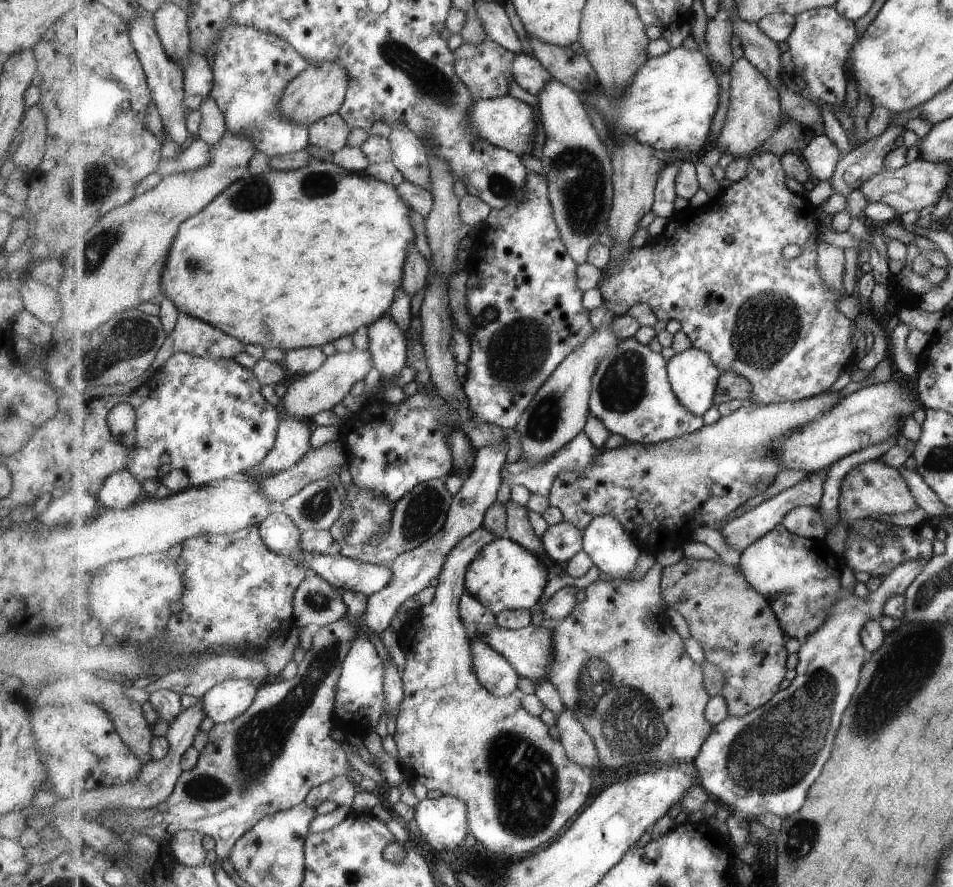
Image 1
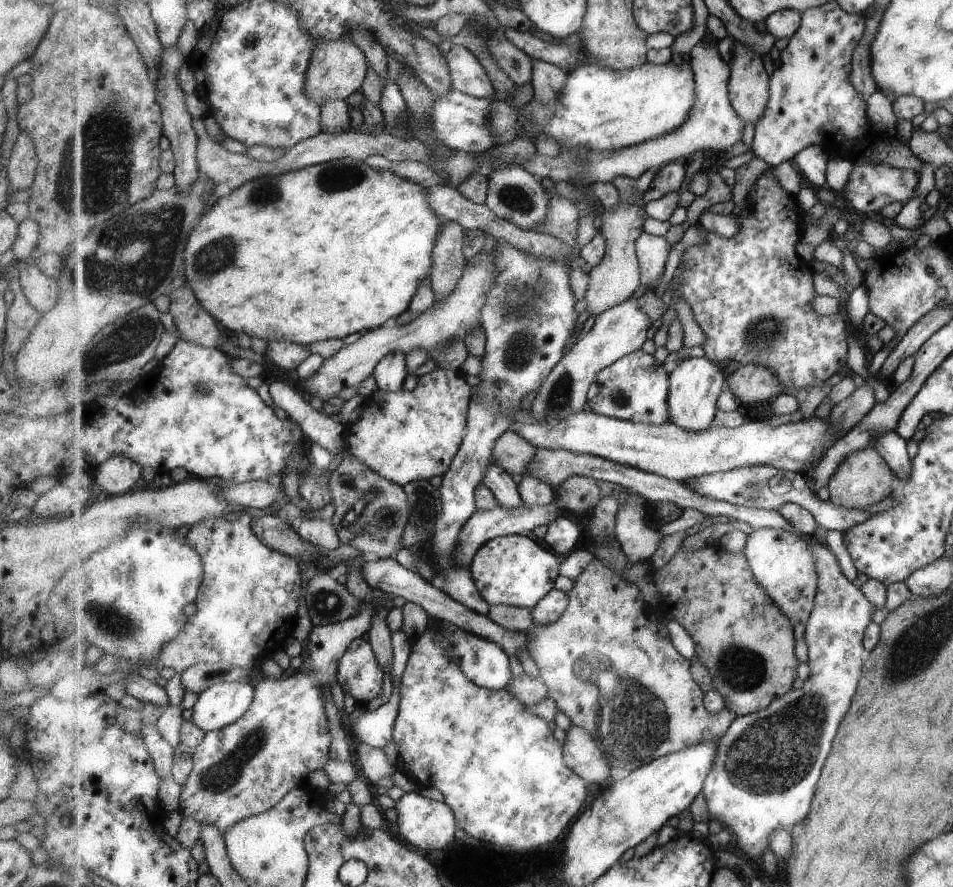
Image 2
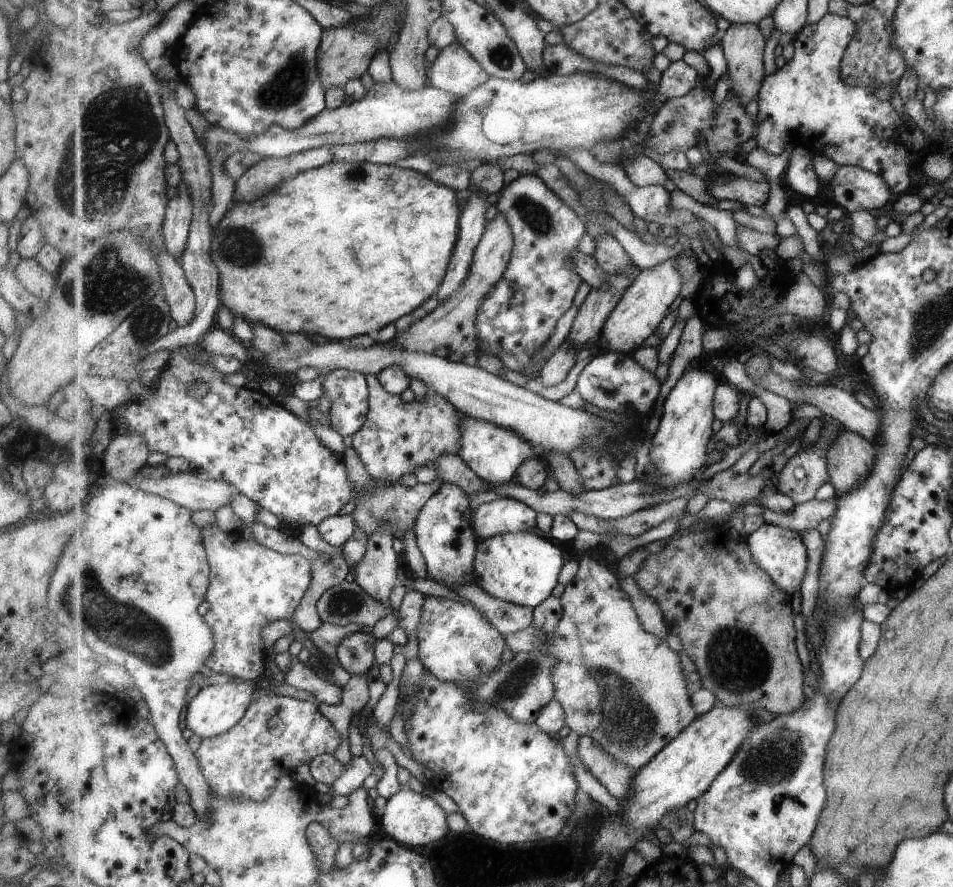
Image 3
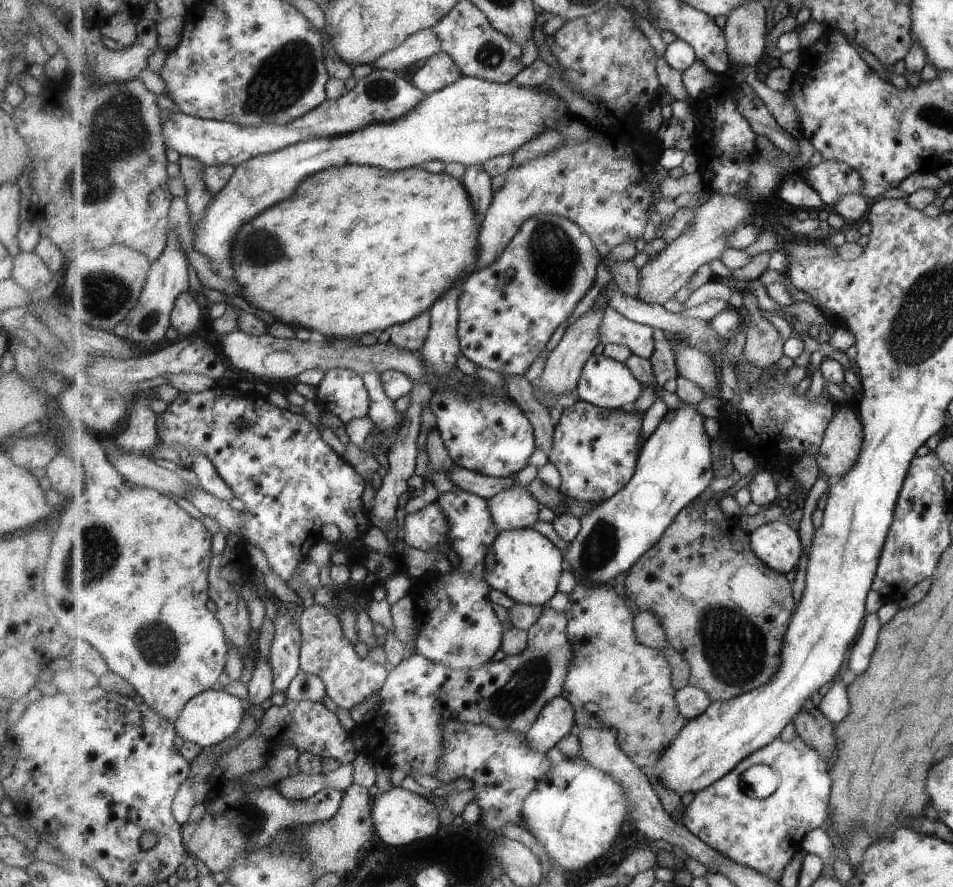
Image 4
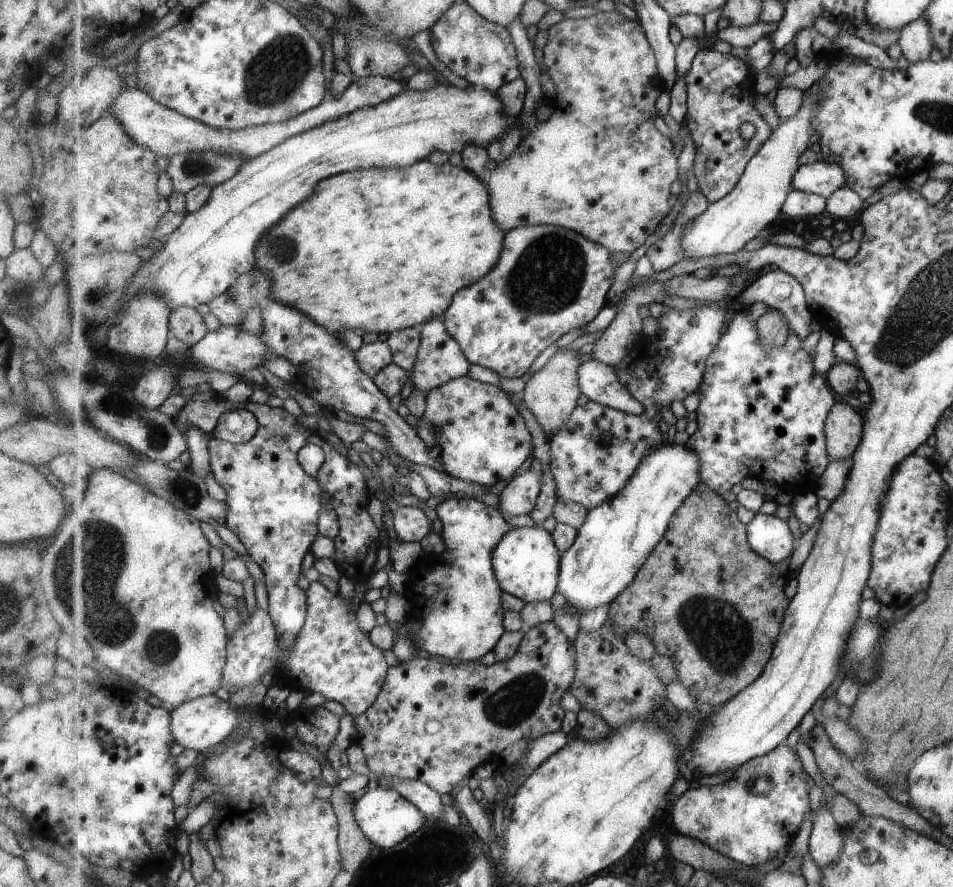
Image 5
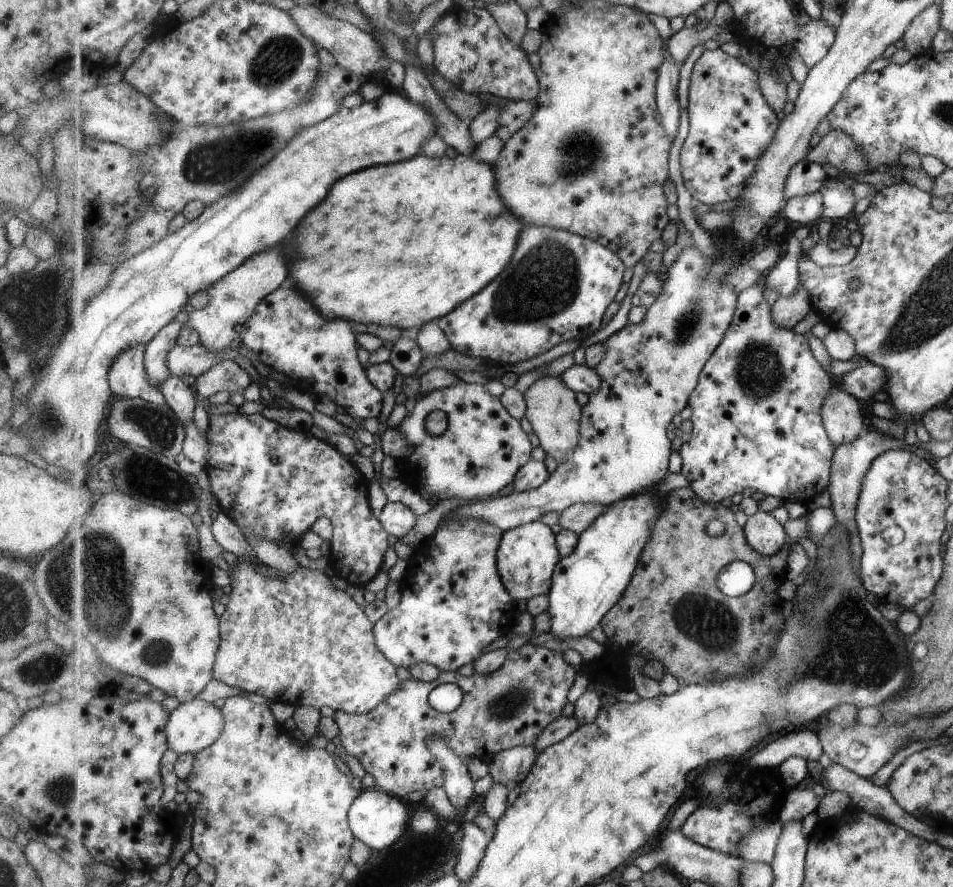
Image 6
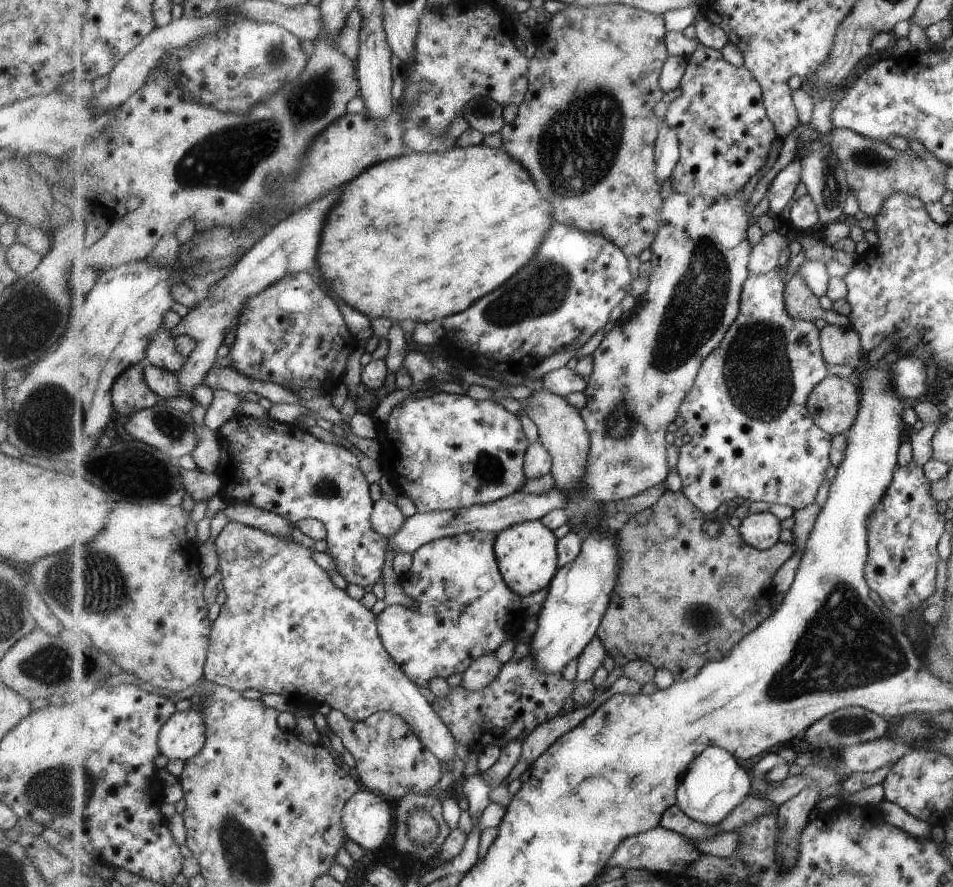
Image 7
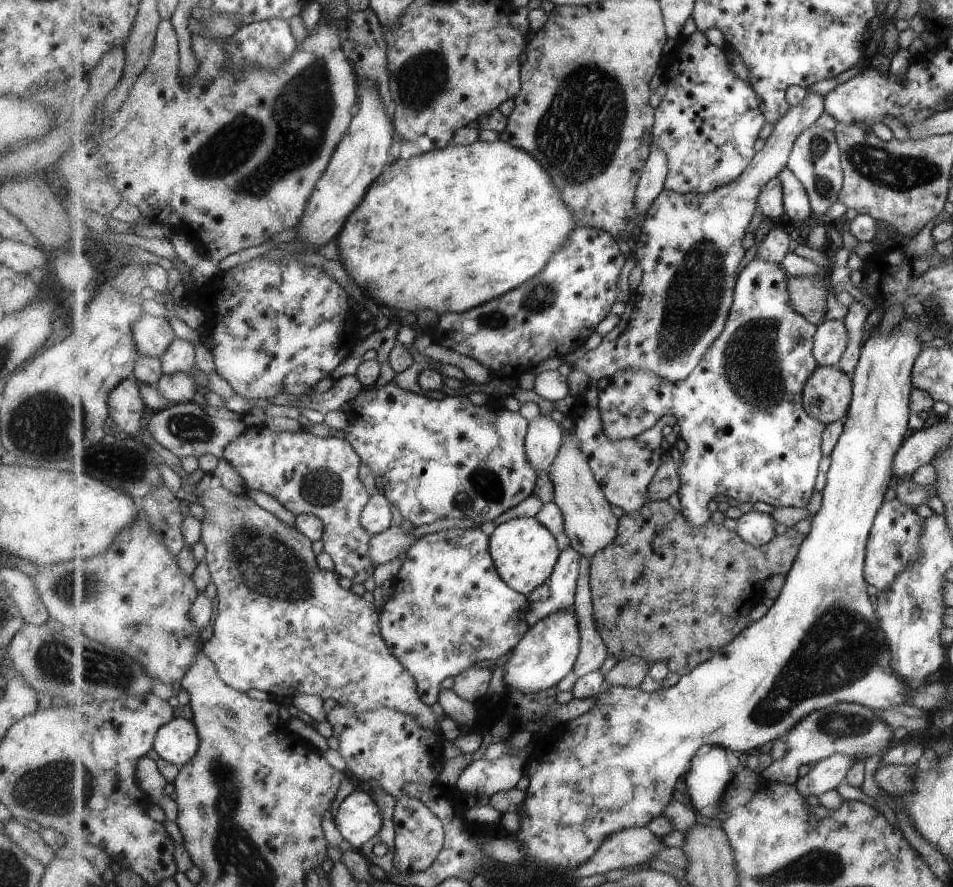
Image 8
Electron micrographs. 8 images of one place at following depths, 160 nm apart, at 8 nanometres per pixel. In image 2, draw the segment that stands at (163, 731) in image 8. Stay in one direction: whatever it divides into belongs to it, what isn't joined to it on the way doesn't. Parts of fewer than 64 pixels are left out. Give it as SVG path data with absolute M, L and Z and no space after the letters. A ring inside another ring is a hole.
M255 682L216 683L201 692L193 708L193 722L206 734L240 720L256 699Z

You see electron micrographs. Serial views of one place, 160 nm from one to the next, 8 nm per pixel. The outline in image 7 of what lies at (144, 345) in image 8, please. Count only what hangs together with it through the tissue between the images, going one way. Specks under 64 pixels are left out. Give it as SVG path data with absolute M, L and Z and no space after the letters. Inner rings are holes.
M164 326L154 333L153 340L147 347L146 358L151 365L178 373L188 359L176 347L176 336L173 330Z

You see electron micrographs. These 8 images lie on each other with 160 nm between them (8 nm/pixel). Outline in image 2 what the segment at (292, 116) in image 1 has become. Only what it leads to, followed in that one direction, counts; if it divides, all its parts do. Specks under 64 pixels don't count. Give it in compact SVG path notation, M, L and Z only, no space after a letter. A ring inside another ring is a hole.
M347 37L337 38L331 42L319 41L313 52L312 63L309 64L308 79L305 80L305 94L309 100L327 104L329 100L347 100L363 86L363 80L369 70L368 58L355 42Z

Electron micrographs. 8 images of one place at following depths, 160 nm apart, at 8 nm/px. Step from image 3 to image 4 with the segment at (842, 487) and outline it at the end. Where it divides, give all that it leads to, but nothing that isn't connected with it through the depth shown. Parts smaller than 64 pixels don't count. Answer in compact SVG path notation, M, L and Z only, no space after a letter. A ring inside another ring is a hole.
M847 405L837 406L817 459L821 473L843 478L853 470L864 449L864 436L860 416Z

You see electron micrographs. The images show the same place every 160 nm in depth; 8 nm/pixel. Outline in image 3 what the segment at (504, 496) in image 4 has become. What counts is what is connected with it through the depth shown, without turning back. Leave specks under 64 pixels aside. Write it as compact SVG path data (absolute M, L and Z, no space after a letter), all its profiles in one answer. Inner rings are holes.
M498 498L483 503L474 512L476 536L485 540L498 534L532 531L537 524L537 511L517 499Z

